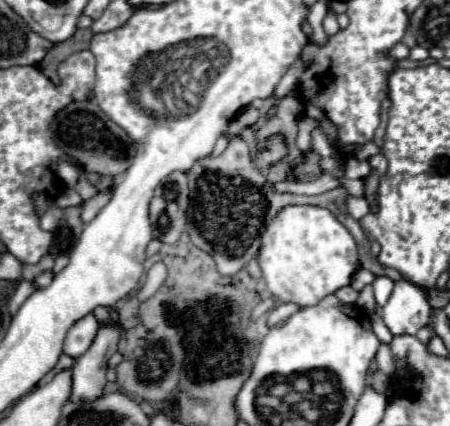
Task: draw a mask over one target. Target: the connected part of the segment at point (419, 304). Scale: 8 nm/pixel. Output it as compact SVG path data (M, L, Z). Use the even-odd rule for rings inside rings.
M406 279L394 285L394 293L382 307L382 319L394 335L416 335L418 329L430 323L432 307L426 301L426 291Z

